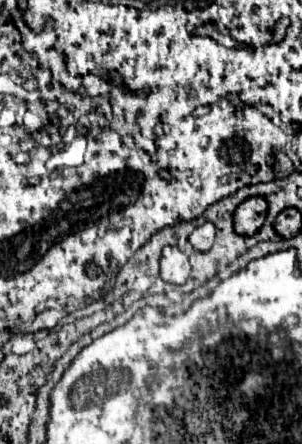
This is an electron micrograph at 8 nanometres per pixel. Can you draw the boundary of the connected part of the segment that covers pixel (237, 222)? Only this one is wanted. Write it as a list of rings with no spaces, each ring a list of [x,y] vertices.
[[[248,198],[234,212],[234,230],[240,236],[254,236],[264,220],[266,220],[266,200],[264,198]]]

